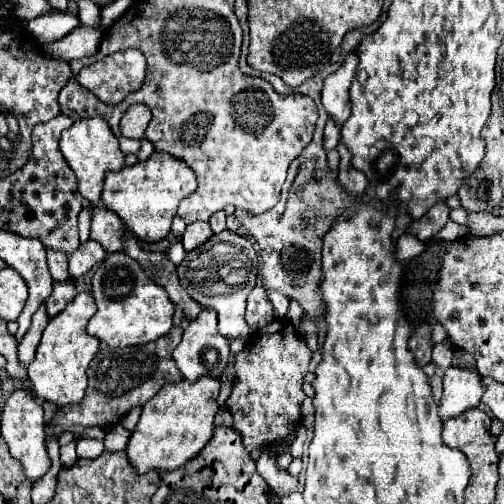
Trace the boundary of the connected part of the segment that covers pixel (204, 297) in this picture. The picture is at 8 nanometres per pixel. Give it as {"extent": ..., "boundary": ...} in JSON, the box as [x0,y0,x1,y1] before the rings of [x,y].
{"extent":[176,231,258,339],"boundary":[[[222,231],[212,235],[202,247],[188,251],[184,261],[176,267],[182,287],[196,299],[202,307],[214,309],[220,323],[220,333],[226,339],[248,339],[250,327],[244,321],[246,297],[256,285],[258,275],[258,255],[246,237],[232,231]]]}

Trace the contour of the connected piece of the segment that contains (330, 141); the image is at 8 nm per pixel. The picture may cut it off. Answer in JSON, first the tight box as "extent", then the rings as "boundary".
{"extent":[324,119,340,151],"boundary":[[[328,119],[326,129],[324,129],[324,151],[334,149],[338,145],[338,141],[340,141],[340,129],[334,123],[334,119]]]}

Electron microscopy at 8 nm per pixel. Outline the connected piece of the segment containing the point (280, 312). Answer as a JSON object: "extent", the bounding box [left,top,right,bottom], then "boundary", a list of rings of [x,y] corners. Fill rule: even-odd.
{"extent":[266,291,288,317],"boundary":[[[266,291],[266,295],[268,295],[270,303],[274,305],[274,315],[276,317],[284,317],[286,311],[288,311],[288,297],[280,295],[278,291]]]}

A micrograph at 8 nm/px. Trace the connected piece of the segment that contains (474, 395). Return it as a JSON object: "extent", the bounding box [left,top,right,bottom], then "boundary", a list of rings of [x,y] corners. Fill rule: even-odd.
{"extent":[438,367,484,421],"boundary":[[[448,367],[444,375],[444,393],[438,405],[438,415],[442,421],[464,413],[466,409],[474,409],[482,395],[484,385],[480,381],[480,373],[466,367]]]}

